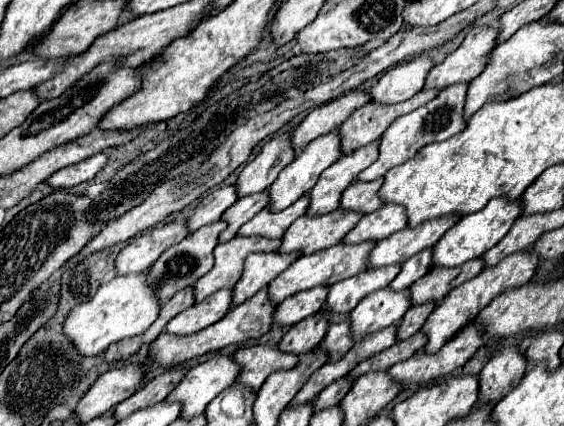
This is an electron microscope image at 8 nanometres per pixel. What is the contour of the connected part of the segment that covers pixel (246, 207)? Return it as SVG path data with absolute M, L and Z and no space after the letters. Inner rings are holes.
M259 191L259 193L253 193L249 197L239 197L225 213L223 213L223 219L229 223L227 229L219 235L219 241L225 243L229 239L233 239L239 231L239 227L243 223L247 223L249 219L253 219L261 209L265 209L269 205L269 195L267 191Z

